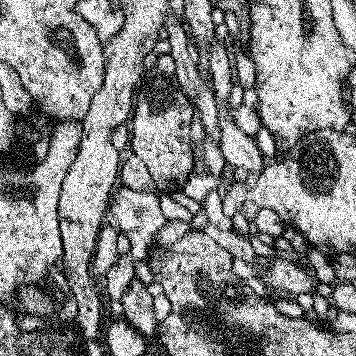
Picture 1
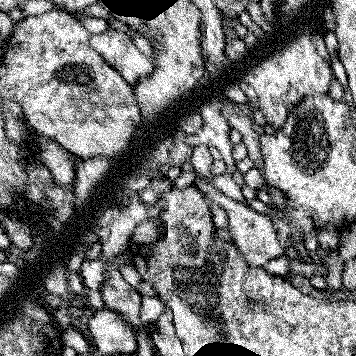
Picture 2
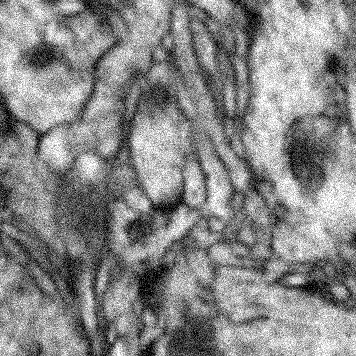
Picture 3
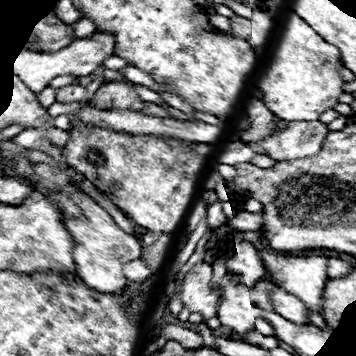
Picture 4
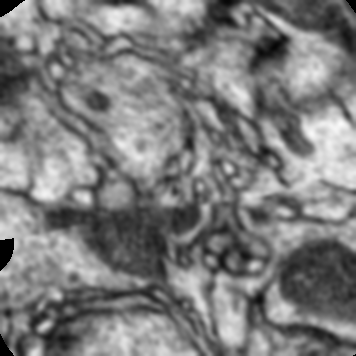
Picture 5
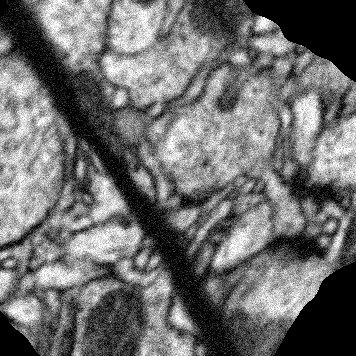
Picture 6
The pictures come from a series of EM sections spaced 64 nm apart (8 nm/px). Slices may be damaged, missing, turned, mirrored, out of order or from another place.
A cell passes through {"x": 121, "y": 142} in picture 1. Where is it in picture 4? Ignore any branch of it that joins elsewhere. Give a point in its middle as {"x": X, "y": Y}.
{"x": 105, "y": 245}

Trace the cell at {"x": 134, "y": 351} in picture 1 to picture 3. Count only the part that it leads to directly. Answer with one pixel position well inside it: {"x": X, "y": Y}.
{"x": 123, "y": 355}

